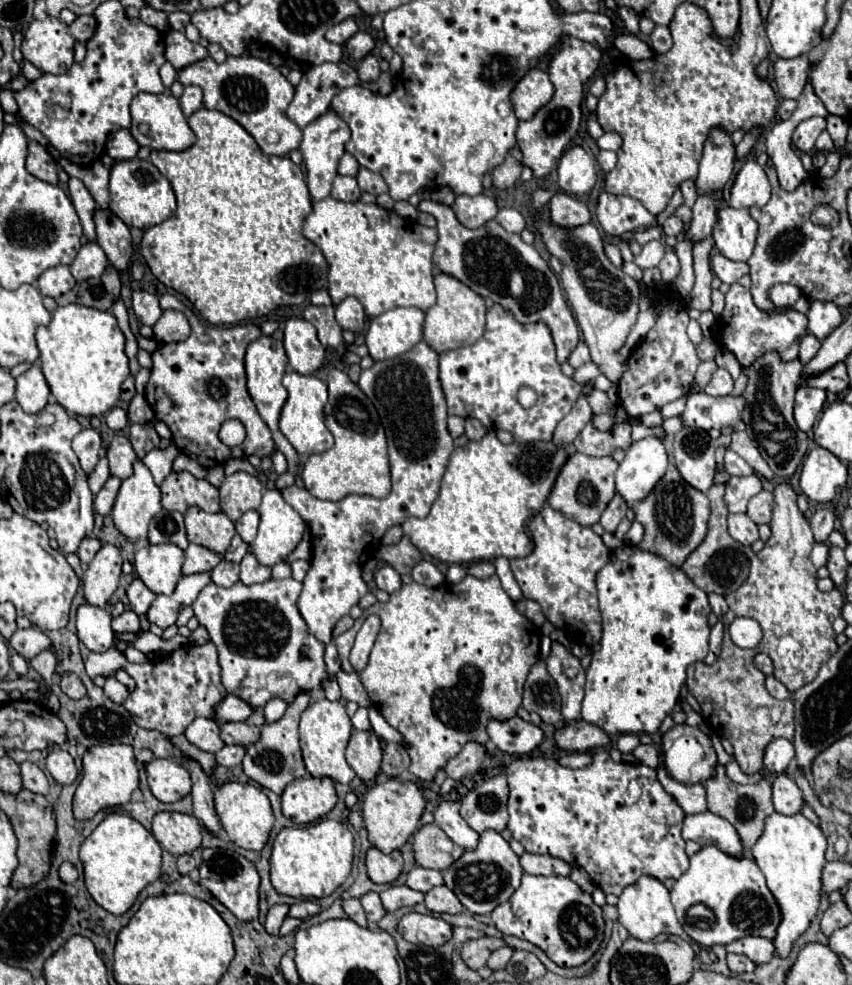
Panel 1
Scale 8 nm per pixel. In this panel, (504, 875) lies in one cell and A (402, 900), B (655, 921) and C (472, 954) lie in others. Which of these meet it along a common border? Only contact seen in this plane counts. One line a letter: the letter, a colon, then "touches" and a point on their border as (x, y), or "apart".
A: apart
B: apart
C: apart

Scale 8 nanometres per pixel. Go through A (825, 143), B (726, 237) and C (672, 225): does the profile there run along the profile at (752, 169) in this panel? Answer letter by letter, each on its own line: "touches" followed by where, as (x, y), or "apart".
A: apart
B: touches (737, 208)
C: apart

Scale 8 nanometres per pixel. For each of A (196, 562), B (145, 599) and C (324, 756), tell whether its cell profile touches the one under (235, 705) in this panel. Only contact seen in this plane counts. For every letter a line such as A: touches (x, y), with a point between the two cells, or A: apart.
A: apart
B: apart
C: apart

